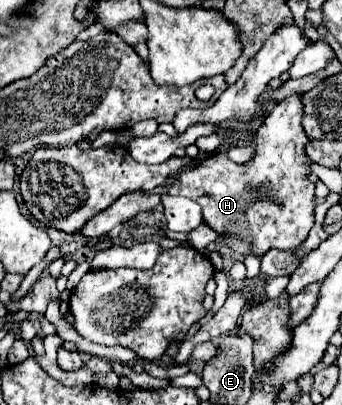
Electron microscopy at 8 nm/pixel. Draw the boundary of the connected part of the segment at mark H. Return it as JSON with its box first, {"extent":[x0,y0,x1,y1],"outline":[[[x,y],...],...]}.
{"extent":[169,94,315,260],"outline":[[[301,94],[279,100],[255,132],[257,154],[249,164],[227,164],[227,154],[217,152],[197,166],[179,172],[169,188],[171,196],[185,196],[201,204],[205,222],[221,236],[229,236],[229,246],[237,260],[243,260],[247,254],[263,256],[269,248],[297,250],[315,222],[315,184],[305,178],[309,174],[307,164],[311,162],[305,156],[309,138],[301,126],[301,118]]]}

